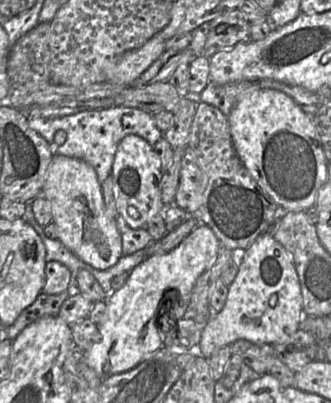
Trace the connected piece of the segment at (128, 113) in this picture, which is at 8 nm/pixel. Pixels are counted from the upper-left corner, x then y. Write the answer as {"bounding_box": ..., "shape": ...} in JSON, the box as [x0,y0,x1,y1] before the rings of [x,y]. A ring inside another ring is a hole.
{"bounding_box":[19,106,163,184],"shape":[[[39,106],[19,110],[24,112],[30,127],[51,144],[52,156],[59,154],[84,160],[95,169],[100,184],[111,175],[117,147],[125,136],[129,134],[138,135],[154,147],[163,133],[156,126],[153,120],[154,116],[138,108],[111,107],[108,109],[85,110],[57,118],[42,117]],[[58,130],[64,130],[67,133],[67,139],[61,145],[54,143],[54,135]]]}

